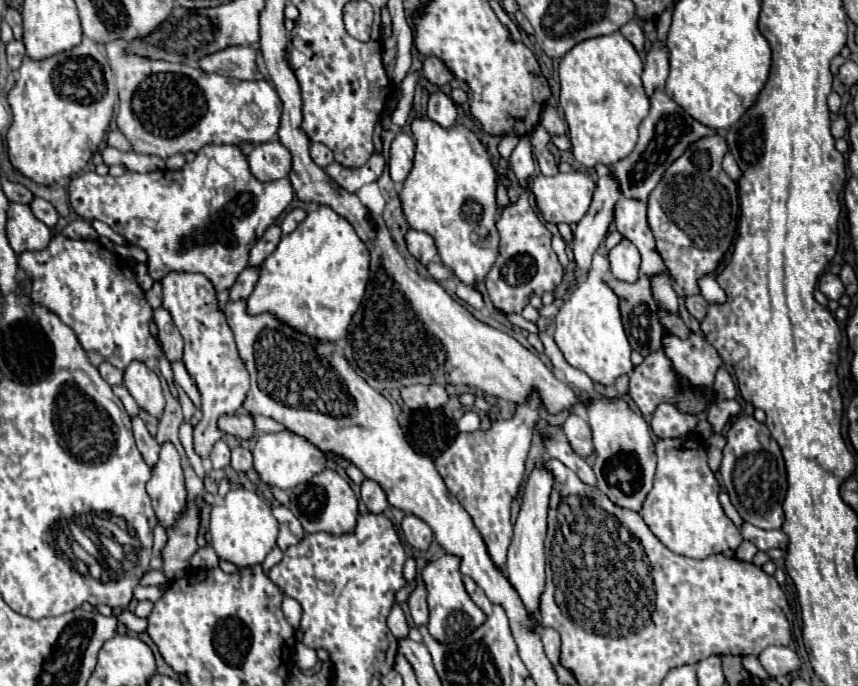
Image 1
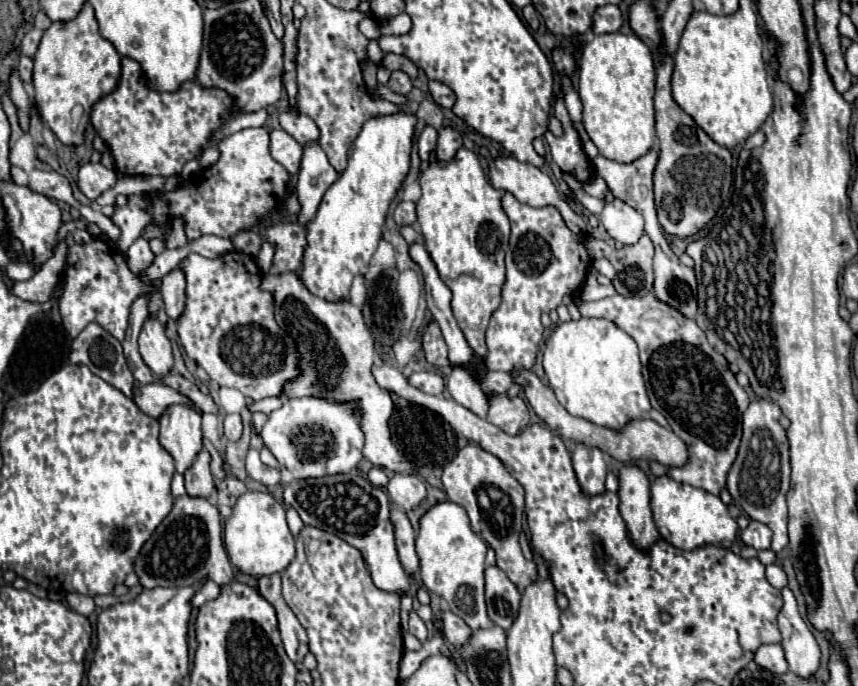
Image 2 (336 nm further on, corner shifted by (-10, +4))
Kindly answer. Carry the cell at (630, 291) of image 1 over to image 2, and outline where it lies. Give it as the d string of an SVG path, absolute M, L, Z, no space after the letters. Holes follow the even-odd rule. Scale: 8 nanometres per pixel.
M642 235L634 245L614 247L606 257L616 267L612 283L620 295L638 295L640 291L652 289L654 245L648 235Z

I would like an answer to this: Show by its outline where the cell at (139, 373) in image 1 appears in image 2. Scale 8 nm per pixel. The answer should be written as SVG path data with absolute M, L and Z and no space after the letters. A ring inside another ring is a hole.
M148 315L148 319L144 321L138 337L138 347L144 363L152 369L154 375L160 377L170 373L174 363L170 339L166 337L162 323L154 315Z

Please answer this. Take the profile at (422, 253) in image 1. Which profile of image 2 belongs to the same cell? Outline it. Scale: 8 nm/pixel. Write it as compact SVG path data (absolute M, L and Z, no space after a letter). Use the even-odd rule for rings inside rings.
M400 201L394 211L394 221L402 225L414 225L416 223L416 205L410 201Z

